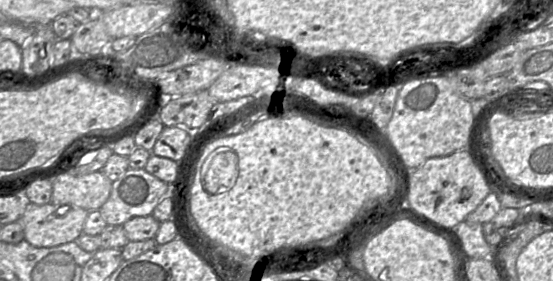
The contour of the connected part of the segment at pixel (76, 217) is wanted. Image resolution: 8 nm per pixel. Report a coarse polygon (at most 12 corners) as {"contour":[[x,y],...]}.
{"contour":[[26,203],[24,240],[50,248],[76,241],[88,212]]}

